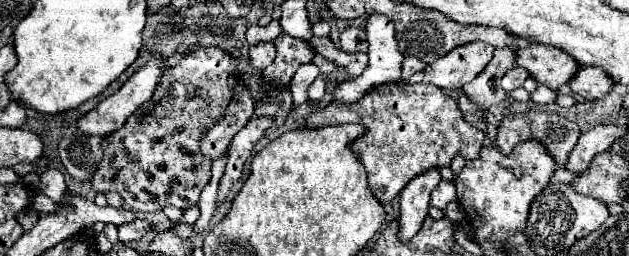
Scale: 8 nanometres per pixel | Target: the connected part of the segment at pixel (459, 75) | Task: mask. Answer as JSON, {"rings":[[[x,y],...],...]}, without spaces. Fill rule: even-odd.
{"rings":[[[471,42],[453,52],[445,54],[441,60],[429,64],[423,72],[417,72],[409,82],[429,82],[441,90],[461,90],[469,80],[473,80],[493,58],[493,46]]]}

